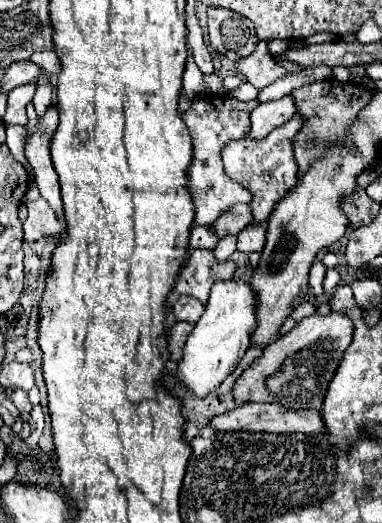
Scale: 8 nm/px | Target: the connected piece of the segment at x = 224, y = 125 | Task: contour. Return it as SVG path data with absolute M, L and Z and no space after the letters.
M188 54L186 68L184 68L184 82L182 84L184 84L182 88L184 88L186 96L190 100L194 98L192 106L186 112L182 112L182 118L184 118L184 122L186 122L188 130L190 130L192 148L194 148L194 158L192 158L192 164L190 164L190 170L188 170L188 190L190 190L190 196L192 196L194 210L196 210L194 224L196 226L208 226L228 206L232 206L236 202L250 202L250 192L246 188L242 188L240 184L236 184L236 182L232 182L230 178L224 176L220 150L230 140L246 138L248 128L250 128L250 112L258 106L258 102L256 100L240 102L240 100L230 98L230 96L204 94L202 72L194 64L192 54Z

